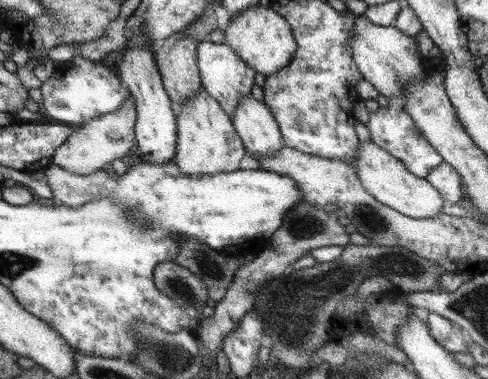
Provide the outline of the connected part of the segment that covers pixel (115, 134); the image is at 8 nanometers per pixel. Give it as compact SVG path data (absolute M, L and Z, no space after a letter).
M128 95L125 103L114 113L101 114L98 118L92 118L84 122L84 125L74 129L71 138L66 144L60 145L54 156L52 164L63 167L64 170L74 174L94 174L100 170L105 170L116 158L122 159L135 142L135 122L137 110L135 98Z

